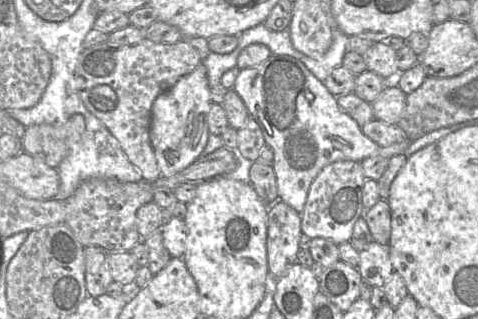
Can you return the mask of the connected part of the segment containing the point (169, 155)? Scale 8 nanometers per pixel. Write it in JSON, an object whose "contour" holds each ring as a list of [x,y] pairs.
{"contour":[[[203,63],[157,96],[151,109],[150,141],[161,176],[170,177],[201,157],[210,135],[208,114],[211,105],[207,69]]]}

